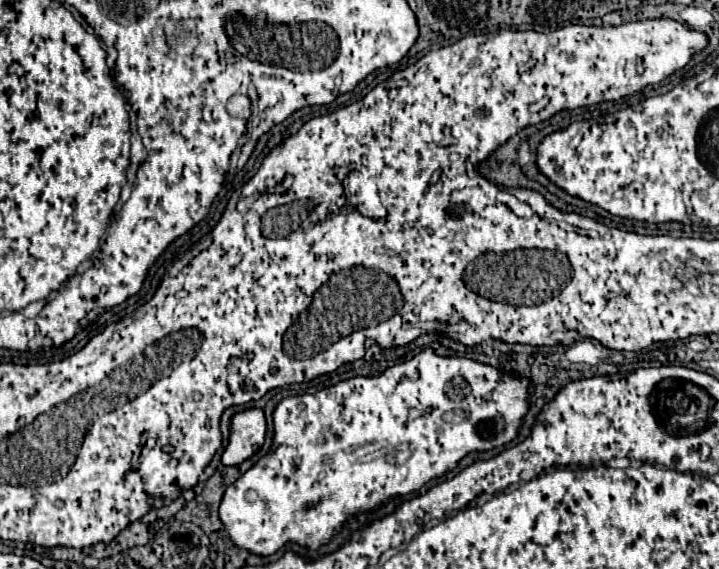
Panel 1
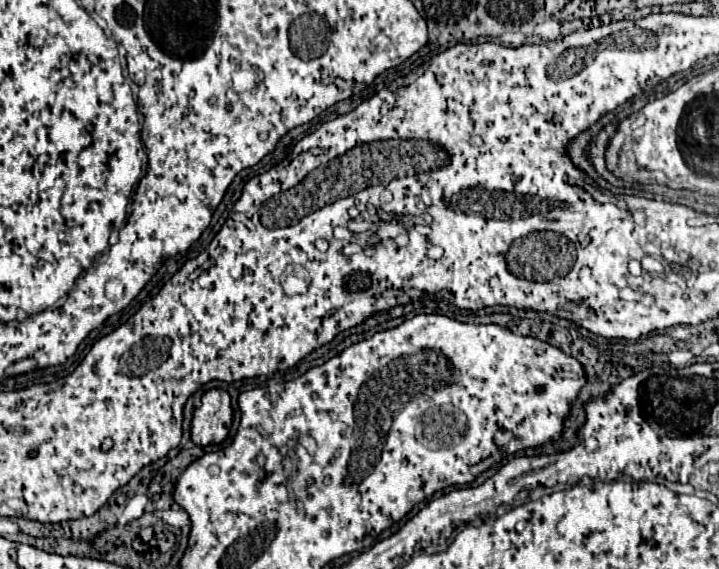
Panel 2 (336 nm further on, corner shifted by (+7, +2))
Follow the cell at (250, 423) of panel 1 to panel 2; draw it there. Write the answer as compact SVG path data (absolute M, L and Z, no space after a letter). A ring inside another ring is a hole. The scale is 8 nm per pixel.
M210 389L202 395L200 407L192 413L190 437L196 445L222 443L232 425L230 395L224 389Z

